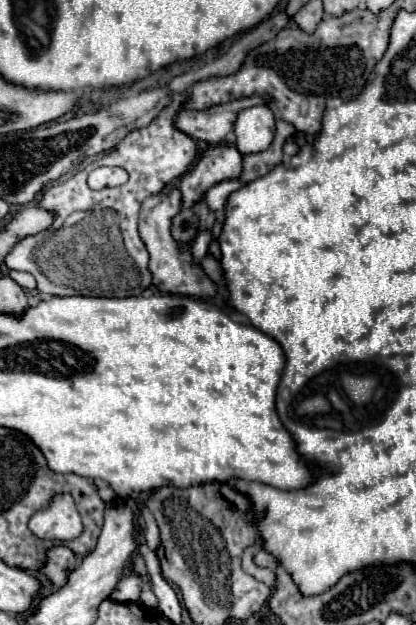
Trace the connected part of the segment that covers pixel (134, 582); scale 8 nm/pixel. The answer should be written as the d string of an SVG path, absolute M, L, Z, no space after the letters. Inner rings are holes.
M138 574L122 576L118 580L118 586L114 588L114 594L110 594L110 598L114 598L116 602L136 602L142 592L142 586L144 586L144 580Z

